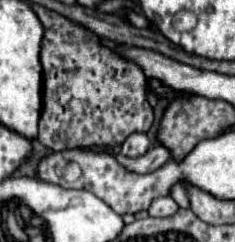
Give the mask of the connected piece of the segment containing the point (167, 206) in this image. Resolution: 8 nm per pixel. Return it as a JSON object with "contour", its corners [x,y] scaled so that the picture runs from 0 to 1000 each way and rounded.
{"contour":[[[668,814],[634,855],[643,897],[736,897],[736,880],[753,872],[762,872],[762,847],[728,814]]]}

